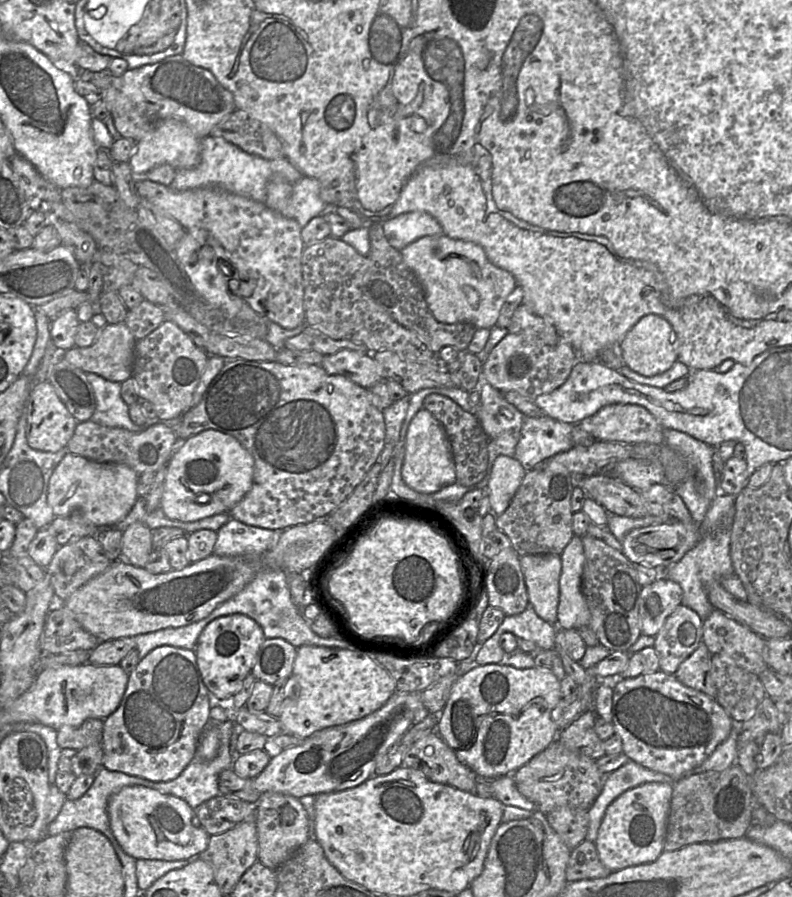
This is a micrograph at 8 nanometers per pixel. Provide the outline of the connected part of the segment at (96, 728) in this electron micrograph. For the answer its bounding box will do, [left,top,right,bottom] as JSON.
[56,718,104,750]

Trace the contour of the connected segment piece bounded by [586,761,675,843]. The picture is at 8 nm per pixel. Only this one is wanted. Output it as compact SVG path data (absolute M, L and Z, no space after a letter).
M629 761L605 777L603 788L588 809L588 832L586 839L595 843L606 808L623 792L649 782L673 784L675 781L663 773L650 770Z

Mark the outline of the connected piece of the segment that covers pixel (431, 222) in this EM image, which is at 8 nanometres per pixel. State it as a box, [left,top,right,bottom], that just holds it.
[382,211,443,251]

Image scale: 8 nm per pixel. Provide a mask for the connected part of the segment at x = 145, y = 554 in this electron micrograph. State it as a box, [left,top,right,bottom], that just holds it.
[121,522,153,568]

